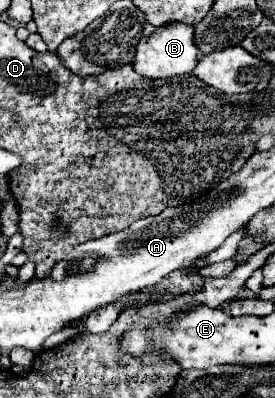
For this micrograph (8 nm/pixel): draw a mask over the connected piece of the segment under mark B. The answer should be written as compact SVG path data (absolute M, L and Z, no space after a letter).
M175 22L155 28L151 36L139 40L133 66L145 78L171 78L193 72L197 62L199 62L199 48L195 46L195 28L191 24Z

